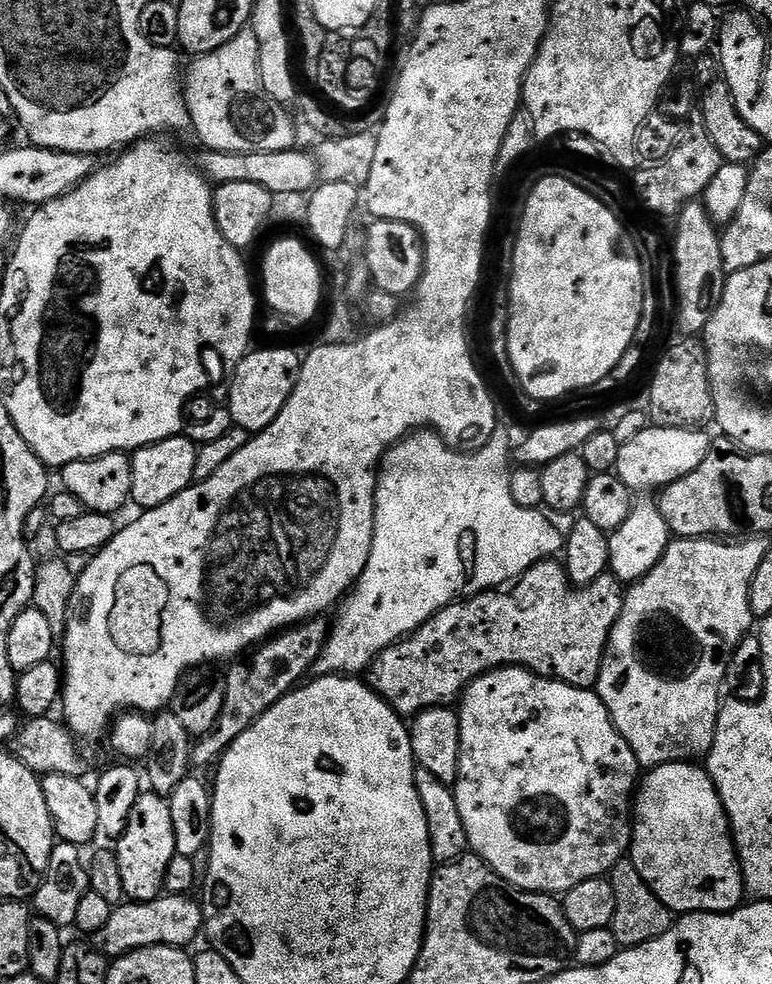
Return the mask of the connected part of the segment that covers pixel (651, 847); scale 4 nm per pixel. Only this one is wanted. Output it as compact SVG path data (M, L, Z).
M699 763L663 764L643 773L634 793L630 858L634 866L638 866L638 874L642 874L650 890L654 890L654 894L658 894L674 914L732 912L741 907L745 899L744 875L740 872L740 857L736 855L728 815L707 767Z

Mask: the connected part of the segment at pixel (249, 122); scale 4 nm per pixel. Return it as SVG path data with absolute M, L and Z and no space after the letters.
M251 30L239 32L226 46L205 56L197 56L191 61L192 69L187 69L182 84L182 95L188 104L194 132L200 135L205 149L213 148L223 152L287 152L296 140L296 128L288 117L289 109L272 100L264 92L262 78L258 70L258 38Z

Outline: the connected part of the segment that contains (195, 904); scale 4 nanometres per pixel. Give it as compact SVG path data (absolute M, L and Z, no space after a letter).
M161 894L155 900L150 902L125 902L117 904L112 909L110 919L106 921L106 926L102 926L102 930L98 930L94 934L94 947L97 952L101 952L103 956L115 958L117 956L125 956L128 952L137 952L140 948L157 948L158 946L166 946L167 948L187 949L188 944L192 944L196 940L196 935L201 935L204 927L204 909L199 899L192 900L191 895L187 896L170 896Z

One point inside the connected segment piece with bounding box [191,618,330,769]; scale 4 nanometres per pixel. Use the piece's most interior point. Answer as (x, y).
(252, 686)

